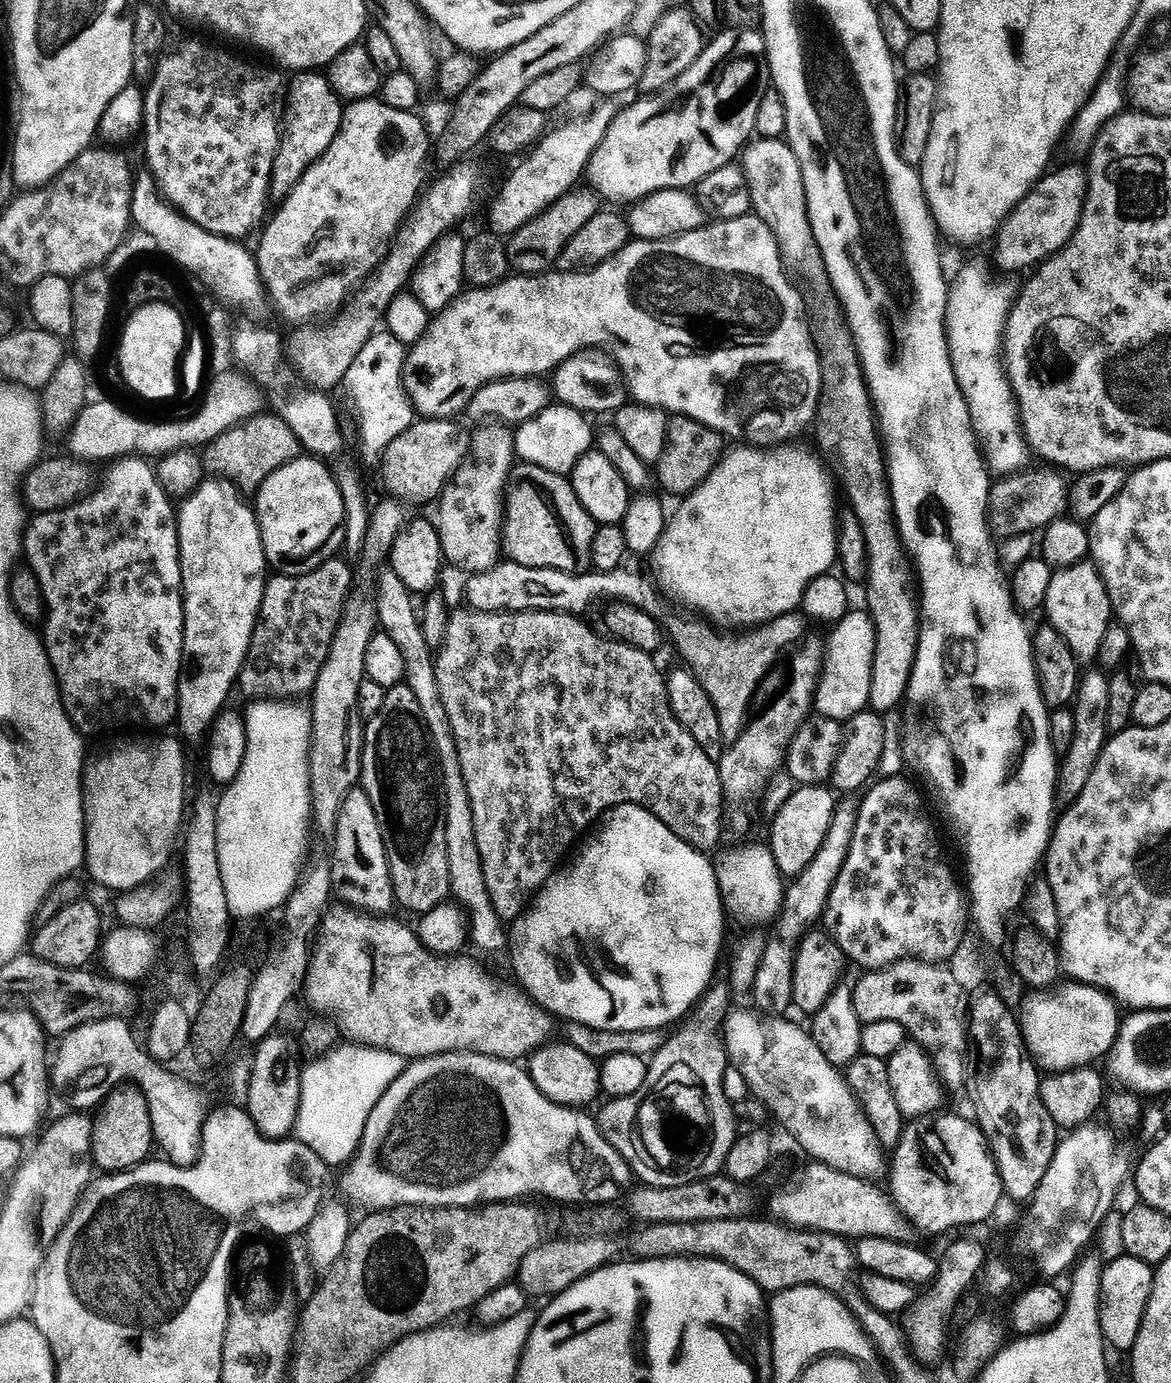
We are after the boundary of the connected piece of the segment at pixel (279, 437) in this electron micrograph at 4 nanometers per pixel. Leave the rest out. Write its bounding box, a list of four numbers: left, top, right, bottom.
[206,414,302,490]

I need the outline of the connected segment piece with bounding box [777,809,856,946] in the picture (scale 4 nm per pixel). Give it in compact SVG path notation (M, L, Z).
M842 809L835 811L831 820L831 826L825 836L821 850L815 854L812 863L799 874L797 878L787 887L785 891L784 906L781 916L777 919L779 938L795 945L808 932L811 925L819 921L824 914L824 908L828 904L829 894L832 892L833 884L844 865L849 853L849 842L853 836L856 823L856 815L851 811L848 813Z

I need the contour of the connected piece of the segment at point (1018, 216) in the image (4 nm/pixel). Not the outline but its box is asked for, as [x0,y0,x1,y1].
[994,166,1088,274]

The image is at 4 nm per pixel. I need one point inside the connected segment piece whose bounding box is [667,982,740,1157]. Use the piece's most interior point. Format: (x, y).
(699, 1042)

